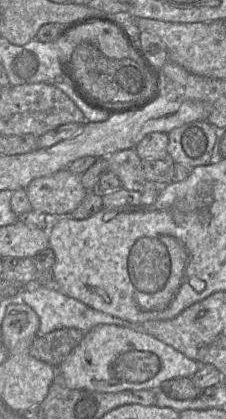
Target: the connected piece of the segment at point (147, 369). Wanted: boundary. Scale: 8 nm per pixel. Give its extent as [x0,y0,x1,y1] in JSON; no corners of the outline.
[57,324,200,393]

